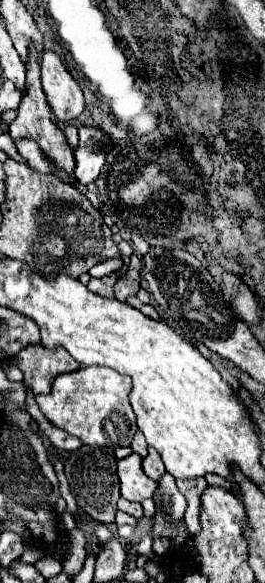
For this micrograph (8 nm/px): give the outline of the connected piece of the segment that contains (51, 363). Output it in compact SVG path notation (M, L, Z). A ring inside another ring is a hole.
M28 346L16 356L16 364L24 374L24 386L34 396L50 394L52 382L60 374L78 370L78 362L66 350L42 350L42 346Z

